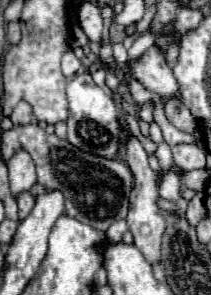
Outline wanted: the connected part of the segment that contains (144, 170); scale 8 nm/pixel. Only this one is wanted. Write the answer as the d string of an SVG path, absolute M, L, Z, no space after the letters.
M128 138L126 152L128 152L128 166L130 166L134 180L136 180L136 186L130 194L130 210L128 210L126 222L128 222L130 232L134 234L136 248L144 254L144 258L150 264L158 264L160 262L160 248L162 248L162 234L164 234L166 224L168 224L168 222L164 222L164 216L160 214L160 208L158 208L158 182L162 180L164 172L162 170L156 172L148 166L148 154L146 154L144 146L140 144L140 140Z

